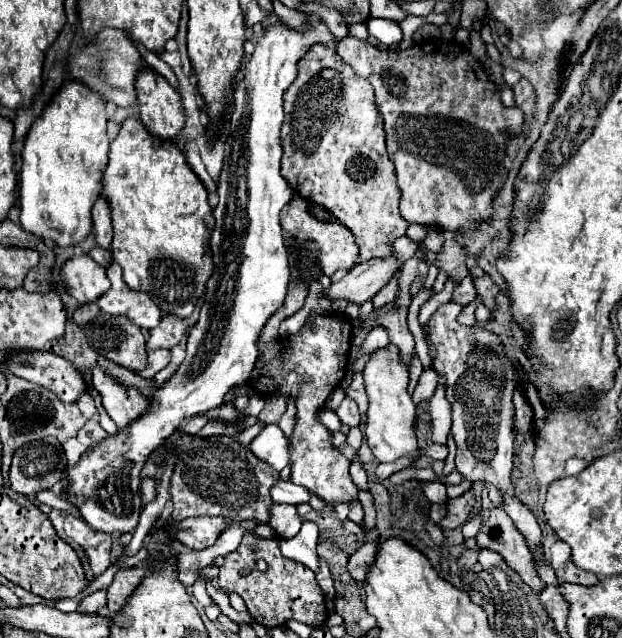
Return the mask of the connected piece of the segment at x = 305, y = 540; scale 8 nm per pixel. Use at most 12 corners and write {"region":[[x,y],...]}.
{"region":[[313,521],[281,539],[281,553],[317,571],[317,535]]}

